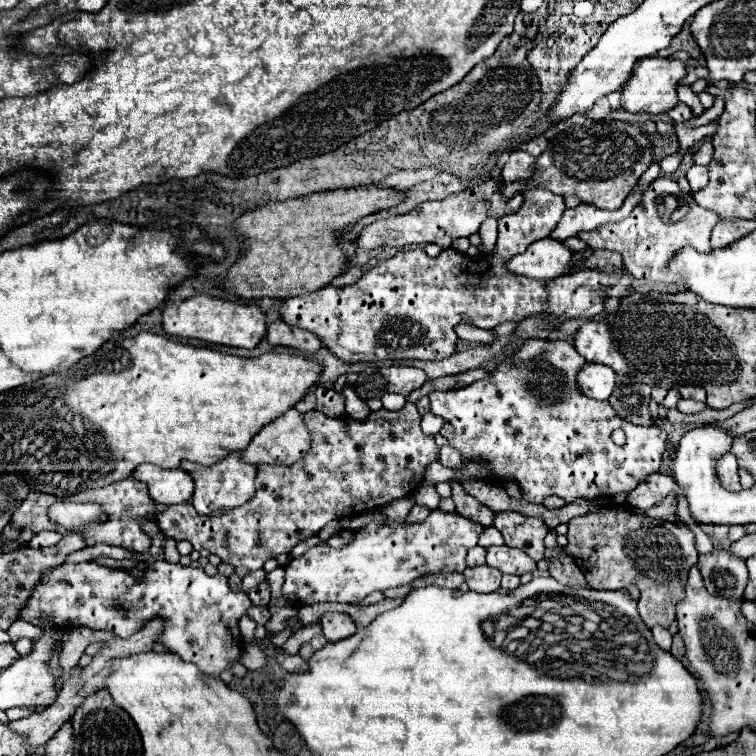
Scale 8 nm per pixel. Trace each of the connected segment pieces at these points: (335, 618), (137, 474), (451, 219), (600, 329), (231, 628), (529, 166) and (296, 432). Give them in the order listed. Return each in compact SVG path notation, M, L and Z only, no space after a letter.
M341 612L325 614L323 620L321 620L321 626L323 626L323 634L329 642L349 638L357 632L357 626L355 626L353 618L349 614L341 614Z
M141 464L133 472L135 480L141 480L149 486L149 496L157 504L183 504L193 496L193 478L183 468L161 470L153 464Z
M491 178L477 186L465 188L463 192L451 194L443 200L423 202L419 208L415 208L409 214L373 222L371 226L363 228L357 244L359 248L365 248L365 250L373 250L377 246L405 248L413 244L431 244L431 242L441 248L449 248L453 238L475 234L487 216L501 218L505 214L515 214L521 208L521 204L523 204L523 194L515 194L513 198L507 198L501 192L501 178Z
M591 320L583 324L575 334L575 348L587 362L601 362L605 366L611 366L613 370L619 366L619 360L627 364L625 358L617 352L605 322Z
M157 560L141 578L133 578L129 572L105 568L97 562L65 562L39 580L19 618L39 628L47 622L65 630L87 626L109 630L121 638L129 638L153 618L163 618L165 630L157 642L181 660L197 664L203 674L219 678L223 670L239 660L243 648L239 618L251 606L249 596L245 592L233 592L225 576L207 576L195 566L185 568Z
M515 150L509 154L503 170L501 170L501 178L505 178L503 182L515 182L515 180L527 180L529 176L533 176L533 168L535 168L535 156L523 152L523 150Z
M295 408L279 416L273 424L261 428L251 444L241 452L249 464L295 464L307 456L311 444L309 430L305 428L303 414Z

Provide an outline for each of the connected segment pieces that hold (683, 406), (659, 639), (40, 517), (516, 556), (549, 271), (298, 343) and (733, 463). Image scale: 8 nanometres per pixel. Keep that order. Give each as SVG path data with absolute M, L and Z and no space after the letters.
M683 398L677 402L677 410L683 414L695 414L695 412L705 410L705 408L707 408L705 402L693 402L693 400L683 400Z
M655 626L651 632L653 632L655 642L661 644L661 648L665 648L665 650L671 648L671 634L669 634L667 628L663 628L663 626Z
M29 492L27 500L13 514L11 524L17 526L17 528L27 528L29 526L29 528L33 528L33 532L41 532L41 530L47 530L47 528L57 528L49 522L47 508L58 500L61 499L50 494Z
M491 546L487 550L487 564L491 568L501 570L503 574L517 574L517 576L525 572L535 572L537 568L535 560L525 556L525 552L507 546Z
M543 238L533 242L523 254L513 256L507 268L533 280L553 280L569 272L569 256L573 256L573 252L563 242Z
M275 320L273 324L269 324L267 340L271 346L291 346L305 354L315 354L321 348L321 342L317 340L317 336L301 328L293 328L283 320Z
M727 452L725 456L721 456L717 460L717 478L721 482L723 488L731 490L731 492L739 492L741 484L739 484L739 474L737 474L737 460L731 452Z

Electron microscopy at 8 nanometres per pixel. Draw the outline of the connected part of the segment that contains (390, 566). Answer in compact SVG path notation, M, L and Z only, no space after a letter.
M431 512L421 524L375 524L355 532L355 538L345 548L329 548L319 544L309 548L303 556L293 558L285 566L283 596L293 604L341 602L359 604L371 592L397 588L413 582L425 574L463 572L467 550L477 546L483 526L459 514Z

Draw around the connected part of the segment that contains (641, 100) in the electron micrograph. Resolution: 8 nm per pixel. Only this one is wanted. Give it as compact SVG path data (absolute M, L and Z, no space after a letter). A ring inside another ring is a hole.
M661 56L643 58L637 66L637 70L629 76L627 84L621 90L621 106L629 112L649 112L649 114L663 114L671 110L679 98L677 98L677 86L679 80L685 78L687 68L679 60L669 60Z

